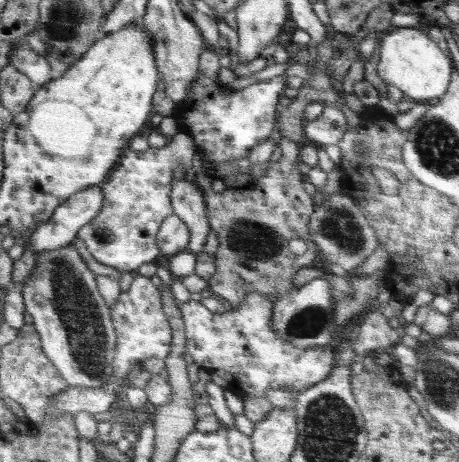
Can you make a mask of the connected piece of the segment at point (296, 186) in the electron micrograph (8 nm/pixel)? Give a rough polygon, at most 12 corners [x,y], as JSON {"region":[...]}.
{"region":[[301,147],[257,177],[205,196],[219,239],[209,289],[229,309],[252,291],[293,291],[312,266],[304,239],[314,201],[302,187]]}

